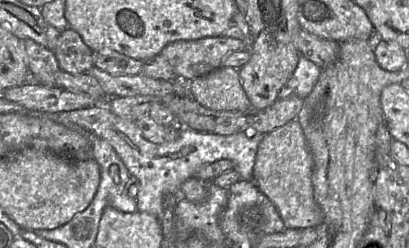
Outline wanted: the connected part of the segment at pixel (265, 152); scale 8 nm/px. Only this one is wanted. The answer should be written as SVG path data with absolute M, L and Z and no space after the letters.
M297 120L264 134L256 151L251 181L276 206L286 229L315 228L323 221L314 198L313 158Z

